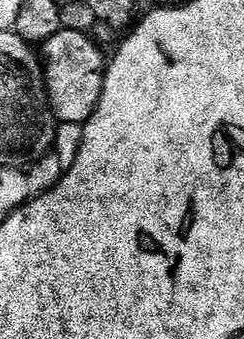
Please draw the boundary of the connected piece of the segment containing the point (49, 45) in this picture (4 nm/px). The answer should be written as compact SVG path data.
M63 26L41 45L40 60L44 65L46 93L55 121L58 124L87 124L100 102L108 63L97 42L70 26Z

